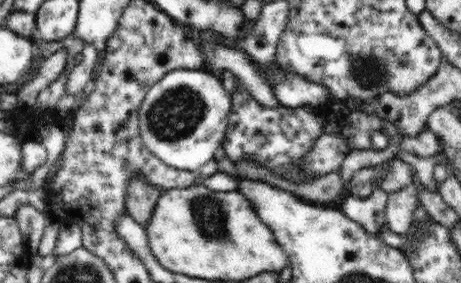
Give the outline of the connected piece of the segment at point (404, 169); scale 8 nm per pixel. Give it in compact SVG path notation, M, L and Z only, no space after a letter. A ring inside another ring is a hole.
M392 157L379 165L358 170L348 181L348 191L350 195L354 194L361 199L369 197L375 189L382 189L390 194L409 186L414 172L412 164L400 157Z

